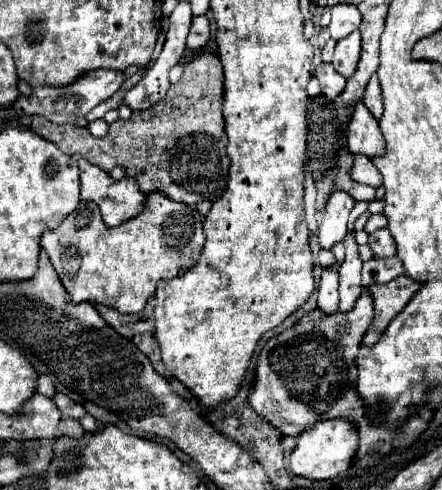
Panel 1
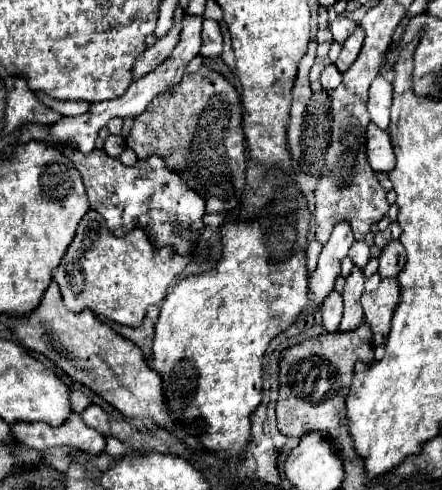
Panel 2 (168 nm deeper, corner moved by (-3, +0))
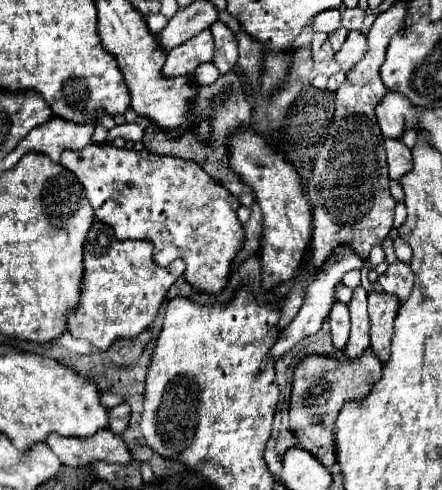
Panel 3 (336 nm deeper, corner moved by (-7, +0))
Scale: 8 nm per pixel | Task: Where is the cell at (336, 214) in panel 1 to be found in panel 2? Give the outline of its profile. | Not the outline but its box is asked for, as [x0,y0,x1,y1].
[310,221,354,307]

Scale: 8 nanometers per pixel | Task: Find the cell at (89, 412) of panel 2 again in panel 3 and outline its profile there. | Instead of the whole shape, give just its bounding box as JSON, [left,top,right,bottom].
[110,403,130,435]

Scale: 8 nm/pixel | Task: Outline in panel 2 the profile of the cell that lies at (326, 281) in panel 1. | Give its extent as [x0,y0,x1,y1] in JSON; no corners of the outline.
[322,289,342,331]

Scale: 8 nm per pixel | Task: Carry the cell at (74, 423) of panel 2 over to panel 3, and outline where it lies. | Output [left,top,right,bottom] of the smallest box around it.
[48,429,132,467]

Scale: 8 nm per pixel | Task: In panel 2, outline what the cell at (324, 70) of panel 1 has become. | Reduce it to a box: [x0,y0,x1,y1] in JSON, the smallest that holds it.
[320,65,342,91]

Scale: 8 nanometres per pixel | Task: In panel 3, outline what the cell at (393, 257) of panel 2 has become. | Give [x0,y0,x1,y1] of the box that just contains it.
[378,263,414,303]

